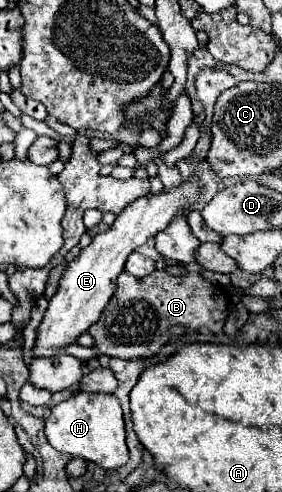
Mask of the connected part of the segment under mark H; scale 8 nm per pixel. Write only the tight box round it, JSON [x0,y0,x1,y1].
[46,393,128,469]

